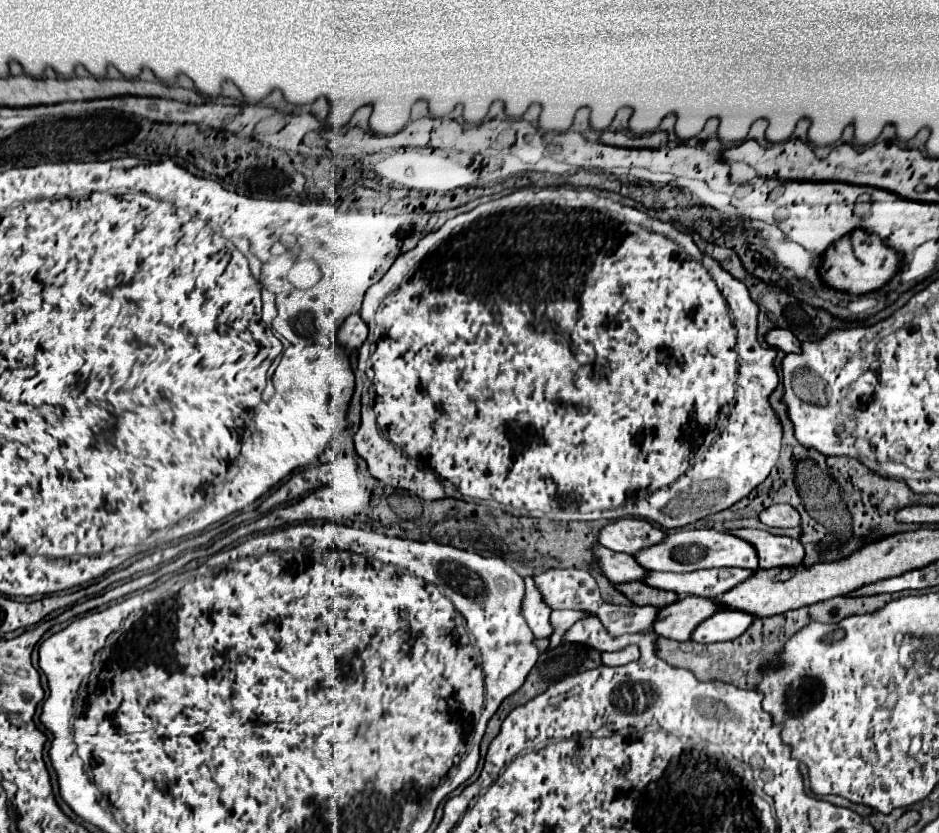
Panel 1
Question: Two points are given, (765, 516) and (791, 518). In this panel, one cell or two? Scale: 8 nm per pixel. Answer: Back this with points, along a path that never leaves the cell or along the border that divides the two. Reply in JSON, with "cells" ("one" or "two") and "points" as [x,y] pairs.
{"cells":"one","points":[[778,518]]}

